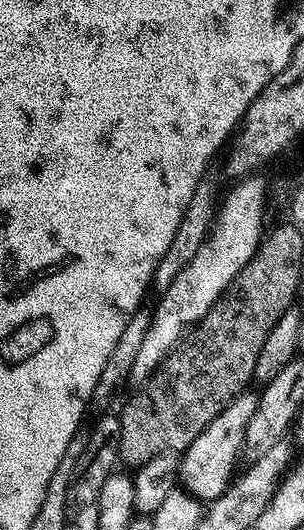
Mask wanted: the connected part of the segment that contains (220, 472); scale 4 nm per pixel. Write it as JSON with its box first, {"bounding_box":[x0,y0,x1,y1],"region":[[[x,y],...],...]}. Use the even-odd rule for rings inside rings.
{"bounding_box":[180,392,258,504],"region":[[[243,392],[238,395],[233,404],[224,408],[187,450],[182,451],[180,455],[180,482],[188,493],[203,503],[210,504],[214,499],[220,497],[229,489],[232,479],[235,477],[234,465],[242,454],[242,445],[244,444],[244,428],[248,428],[248,420],[252,420],[252,412],[256,412],[258,403],[258,394],[252,392]]]}

